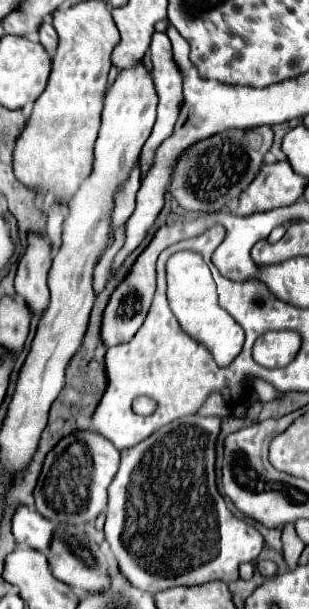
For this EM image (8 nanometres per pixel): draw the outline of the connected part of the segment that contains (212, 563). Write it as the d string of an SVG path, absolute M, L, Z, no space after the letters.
M188 415L160 427L136 447L122 451L120 469L108 487L104 533L120 571L138 589L158 593L178 585L192 587L208 581L230 583L238 579L238 567L242 563L258 559L264 547L262 535L228 511L216 487L214 465L220 425L222 419L216 415Z

